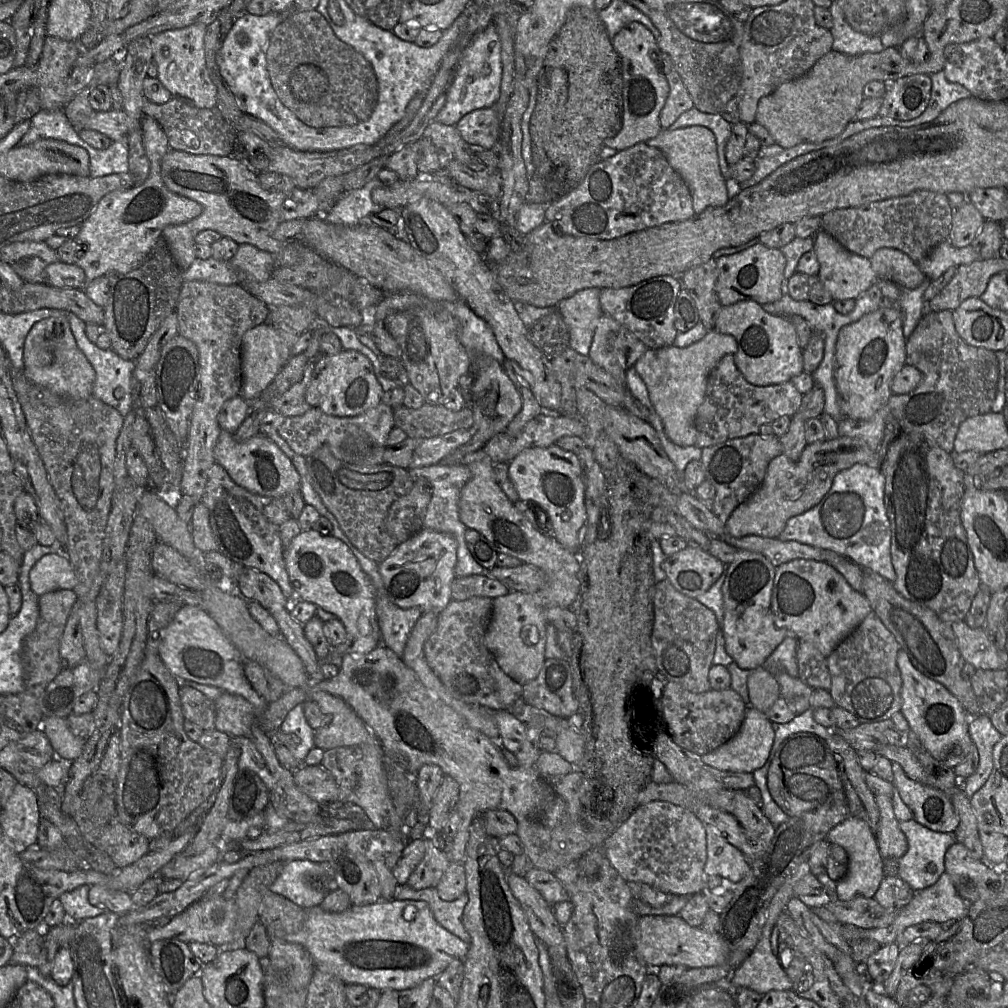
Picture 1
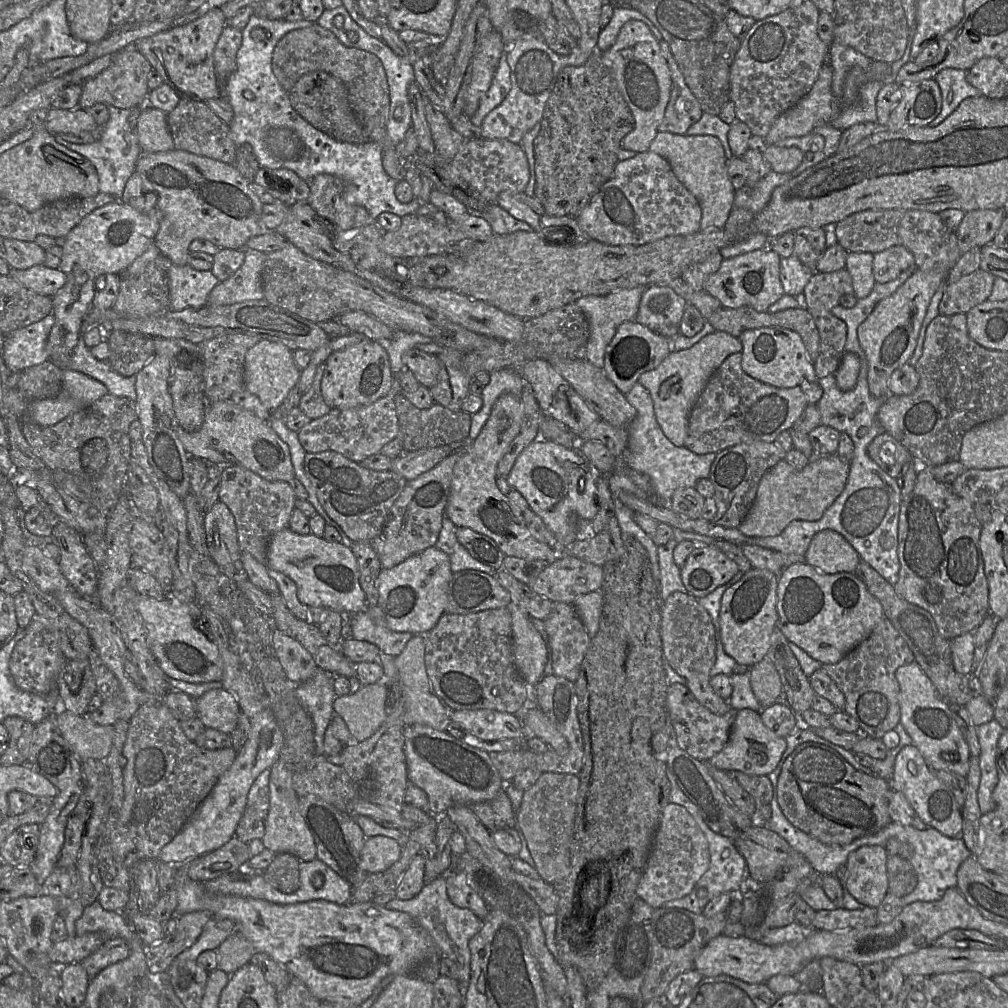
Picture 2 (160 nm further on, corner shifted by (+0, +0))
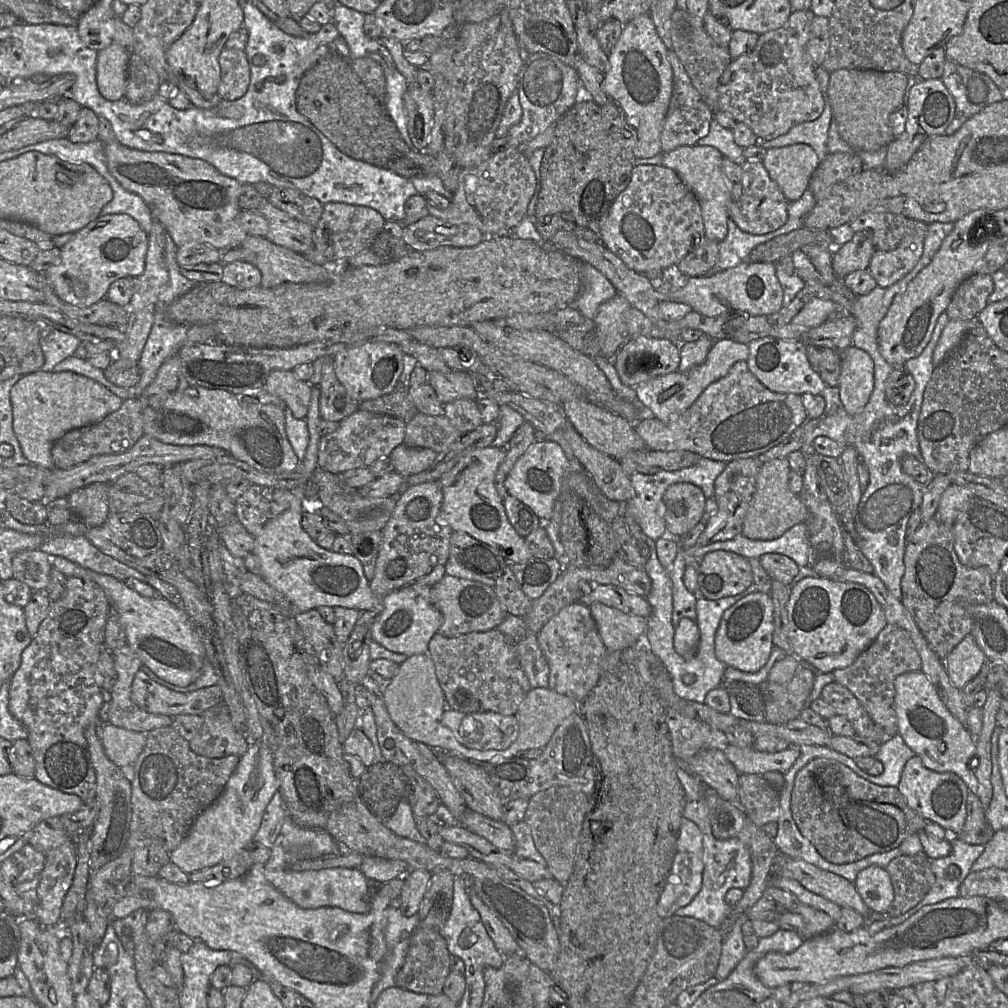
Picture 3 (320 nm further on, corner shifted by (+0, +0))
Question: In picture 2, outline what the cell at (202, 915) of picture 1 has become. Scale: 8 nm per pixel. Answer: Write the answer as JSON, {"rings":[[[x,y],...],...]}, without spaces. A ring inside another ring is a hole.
{"rings":[[[122,938],[106,940],[96,951],[81,961],[89,980],[94,978],[100,971],[125,959],[130,952],[129,945]]]}

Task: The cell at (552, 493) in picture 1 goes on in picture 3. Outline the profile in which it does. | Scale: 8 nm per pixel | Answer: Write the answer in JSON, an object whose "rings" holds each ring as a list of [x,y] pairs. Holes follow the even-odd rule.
{"rings":[[[536,439],[532,446],[517,460],[507,475],[505,486],[508,494],[528,506],[541,521],[549,521],[556,501],[562,493],[562,482],[573,470],[584,470],[577,459],[569,459],[555,441]]]}

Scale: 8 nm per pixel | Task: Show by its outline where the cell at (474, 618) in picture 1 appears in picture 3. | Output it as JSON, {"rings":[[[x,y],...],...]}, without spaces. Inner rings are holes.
{"rings":[[[497,628],[452,638],[437,632],[429,642],[428,654],[435,664],[447,708],[460,712],[515,715],[531,689],[515,652],[515,645]]]}

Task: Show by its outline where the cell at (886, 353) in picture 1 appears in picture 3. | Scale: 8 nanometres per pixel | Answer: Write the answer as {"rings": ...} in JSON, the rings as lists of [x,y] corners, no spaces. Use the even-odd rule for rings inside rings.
{"rings":[[[978,209],[968,213],[954,223],[953,230],[944,238],[931,262],[894,297],[877,329],[879,350],[891,366],[901,368],[906,361],[921,354],[931,338],[938,317],[946,312],[957,287],[975,273],[976,265],[985,256],[993,238],[984,238],[992,233],[997,234],[997,224],[992,212]],[[984,224],[987,230],[982,229]],[[974,231],[978,231],[976,238]]]}

